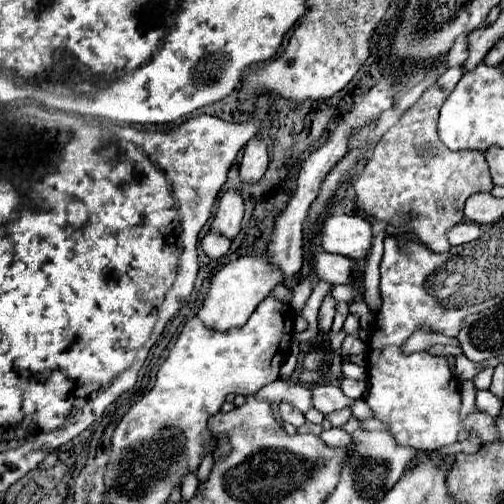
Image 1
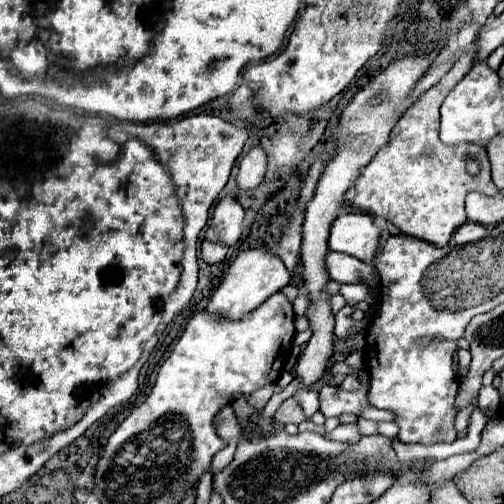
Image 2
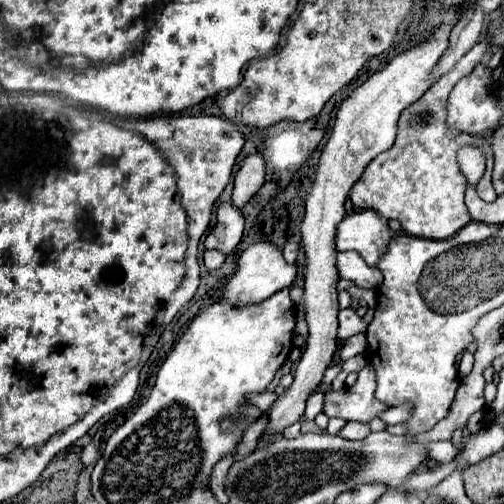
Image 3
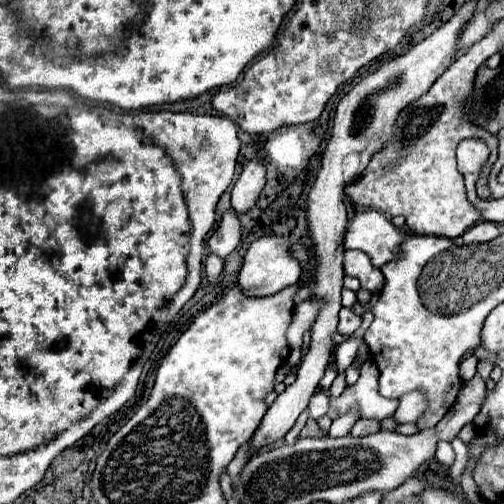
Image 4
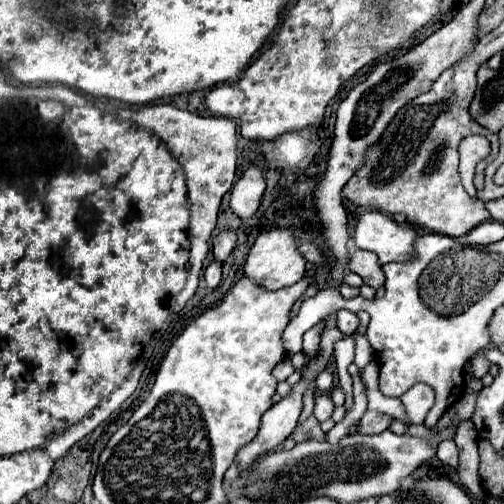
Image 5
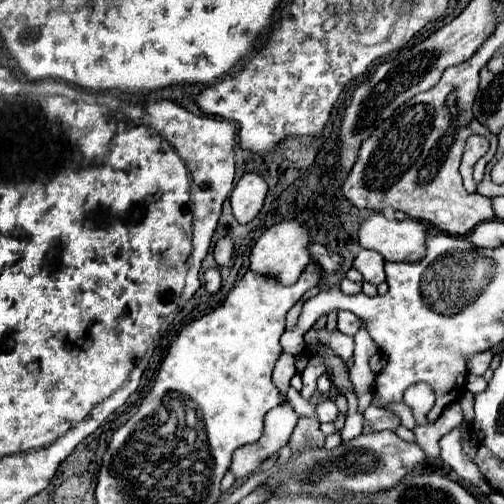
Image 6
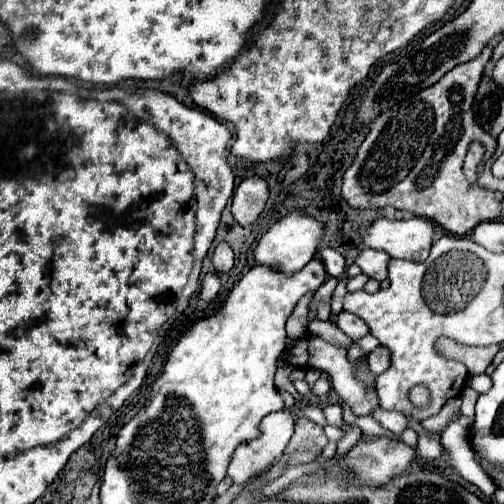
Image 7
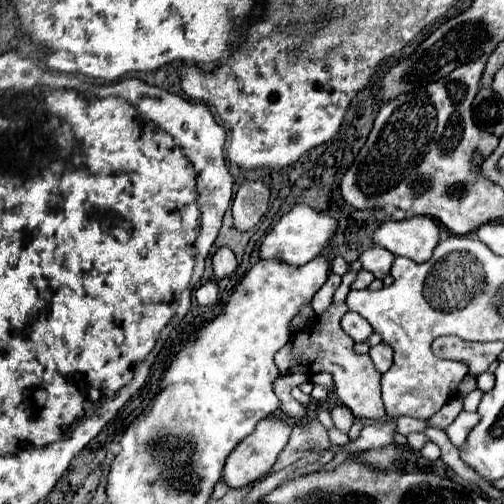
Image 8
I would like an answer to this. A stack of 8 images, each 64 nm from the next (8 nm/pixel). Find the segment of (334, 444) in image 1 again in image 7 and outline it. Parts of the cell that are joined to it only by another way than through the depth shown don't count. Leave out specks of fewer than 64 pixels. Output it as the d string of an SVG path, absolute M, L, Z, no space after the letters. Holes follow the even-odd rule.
M374 408L372 414L370 414L376 422L382 424L382 428L390 430L392 434L400 436L404 428L408 428L408 422L404 418L402 412L396 412L396 410L384 410L384 408Z

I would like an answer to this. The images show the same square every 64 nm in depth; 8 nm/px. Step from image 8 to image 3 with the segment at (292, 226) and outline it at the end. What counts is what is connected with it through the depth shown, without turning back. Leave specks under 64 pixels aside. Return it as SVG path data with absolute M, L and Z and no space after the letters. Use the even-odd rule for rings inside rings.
M258 242L252 244L250 248L246 248L234 268L232 278L228 280L224 292L220 294L222 302L228 302L234 308L242 308L242 306L250 306L250 304L260 304L266 298L270 298L274 292L290 288L290 284L296 278L296 266L286 264L282 252L270 244L270 242Z

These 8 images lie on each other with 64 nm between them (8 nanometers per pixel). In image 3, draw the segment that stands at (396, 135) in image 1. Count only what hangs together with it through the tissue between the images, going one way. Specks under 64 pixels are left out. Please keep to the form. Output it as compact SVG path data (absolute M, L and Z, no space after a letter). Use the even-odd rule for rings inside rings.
M478 42L458 64L446 72L418 102L408 106L398 120L396 142L390 150L378 154L364 170L360 180L350 190L350 200L356 208L374 210L386 220L398 220L402 230L410 236L444 240L454 236L464 224L470 222L468 210L464 206L464 192L468 188L466 176L458 168L458 150L462 146L474 146L484 150L486 172L476 184L482 200L494 200L496 192L490 180L492 174L492 148L490 140L480 140L474 136L448 136L444 126L444 100L456 86L456 82L468 76L484 56L488 56L488 44Z

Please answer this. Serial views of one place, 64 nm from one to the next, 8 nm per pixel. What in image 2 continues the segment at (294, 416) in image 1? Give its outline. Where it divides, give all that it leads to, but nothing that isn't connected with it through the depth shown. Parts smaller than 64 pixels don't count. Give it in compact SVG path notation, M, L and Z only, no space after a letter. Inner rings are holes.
M288 398L288 400L284 400L284 402L280 404L280 408L276 410L274 420L276 420L276 422L282 422L282 424L288 424L288 422L300 424L300 422L306 420L306 416L304 416L304 412L300 412L300 406L298 406L292 398Z

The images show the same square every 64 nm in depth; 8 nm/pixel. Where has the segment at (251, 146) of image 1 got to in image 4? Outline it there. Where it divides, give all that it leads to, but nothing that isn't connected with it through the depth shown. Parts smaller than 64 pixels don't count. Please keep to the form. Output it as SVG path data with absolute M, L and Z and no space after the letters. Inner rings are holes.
M250 160L232 188L232 208L238 214L248 212L256 204L264 184L266 184L264 164L260 160Z

